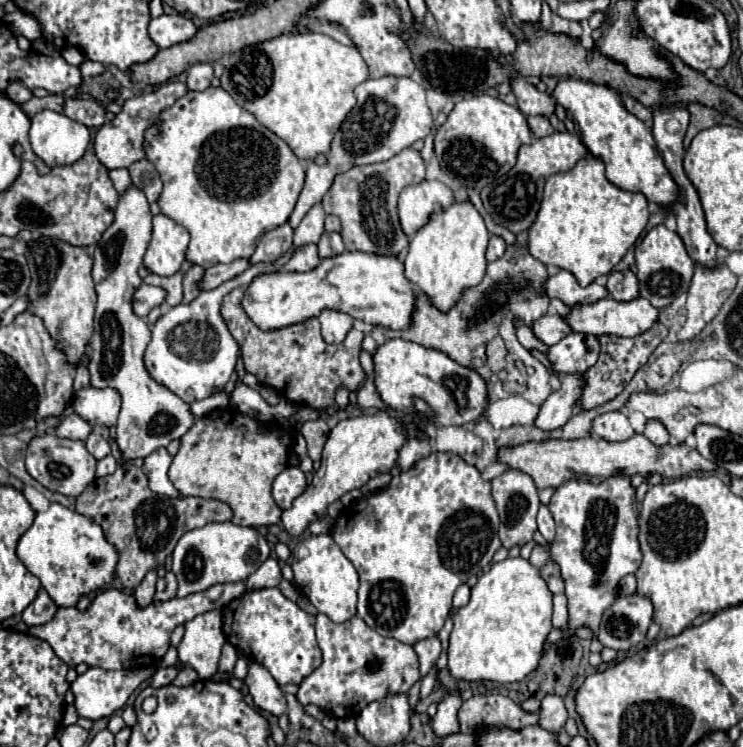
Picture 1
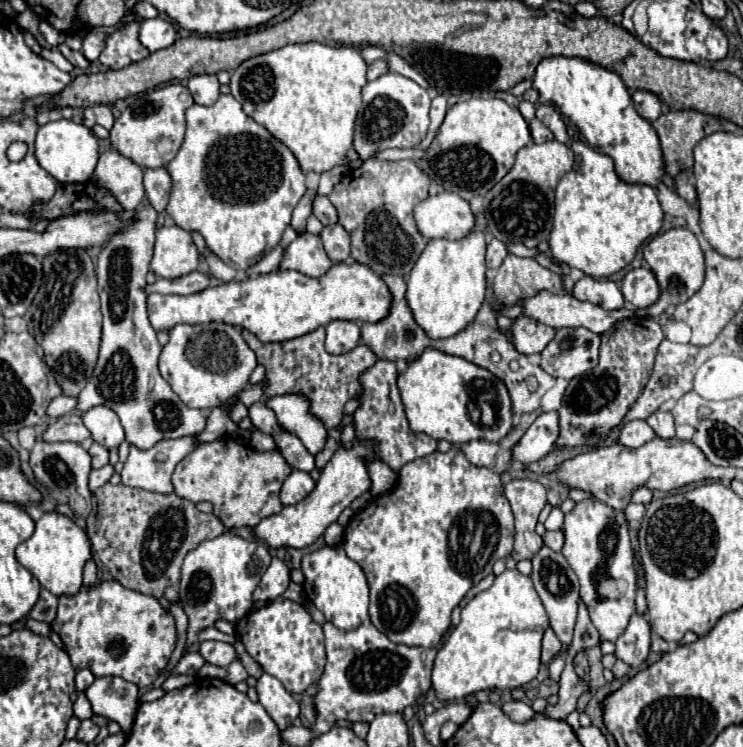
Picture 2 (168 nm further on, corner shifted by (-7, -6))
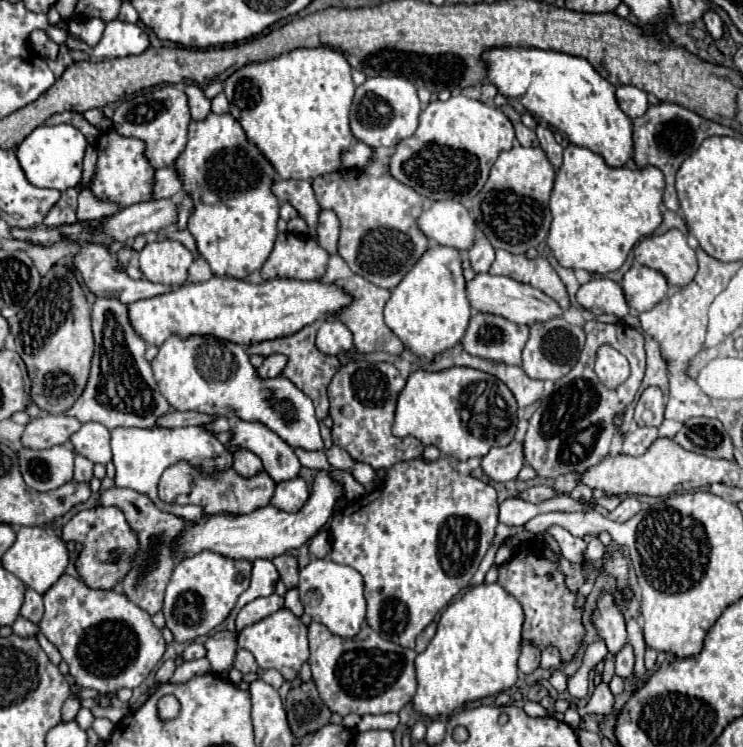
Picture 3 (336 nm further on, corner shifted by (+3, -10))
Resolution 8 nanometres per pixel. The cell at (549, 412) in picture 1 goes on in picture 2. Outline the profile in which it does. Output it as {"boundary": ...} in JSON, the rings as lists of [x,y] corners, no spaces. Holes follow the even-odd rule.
{"boundary":[[[558,412],[540,414],[534,420],[534,424],[526,430],[522,440],[514,446],[514,460],[530,464],[544,458],[554,448],[558,434],[560,434]]]}

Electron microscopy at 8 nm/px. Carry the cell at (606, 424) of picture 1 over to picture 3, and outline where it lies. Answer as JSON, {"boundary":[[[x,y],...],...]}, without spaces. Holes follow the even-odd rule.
{"boundary":[[[652,426],[636,428],[626,434],[624,444],[622,444],[622,452],[628,456],[640,456],[652,446],[652,442],[656,438],[658,438],[658,428],[652,428]]]}

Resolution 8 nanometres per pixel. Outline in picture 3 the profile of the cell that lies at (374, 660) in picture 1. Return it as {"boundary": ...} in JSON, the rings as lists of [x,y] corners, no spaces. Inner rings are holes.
{"boundary":[[[312,622],[308,626],[308,642],[312,678],[316,682],[320,698],[330,706],[332,712],[338,712],[342,716],[350,712],[358,716],[386,714],[398,712],[412,700],[412,694],[416,690],[414,650],[380,638],[380,634],[366,624],[356,638],[338,638],[326,626]]]}

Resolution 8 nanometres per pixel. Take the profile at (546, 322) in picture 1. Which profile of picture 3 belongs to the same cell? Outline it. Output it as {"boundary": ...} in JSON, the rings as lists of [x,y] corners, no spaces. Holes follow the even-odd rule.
{"boundary":[[[476,312],[470,318],[470,326],[462,338],[462,346],[468,354],[502,364],[520,364],[522,346],[526,344],[528,328],[516,326],[496,314]]]}

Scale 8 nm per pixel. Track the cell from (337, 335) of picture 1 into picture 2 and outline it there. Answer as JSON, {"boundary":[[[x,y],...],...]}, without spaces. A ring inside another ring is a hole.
{"boundary":[[[332,320],[326,326],[326,350],[330,354],[350,352],[360,342],[360,326],[348,320]]]}

